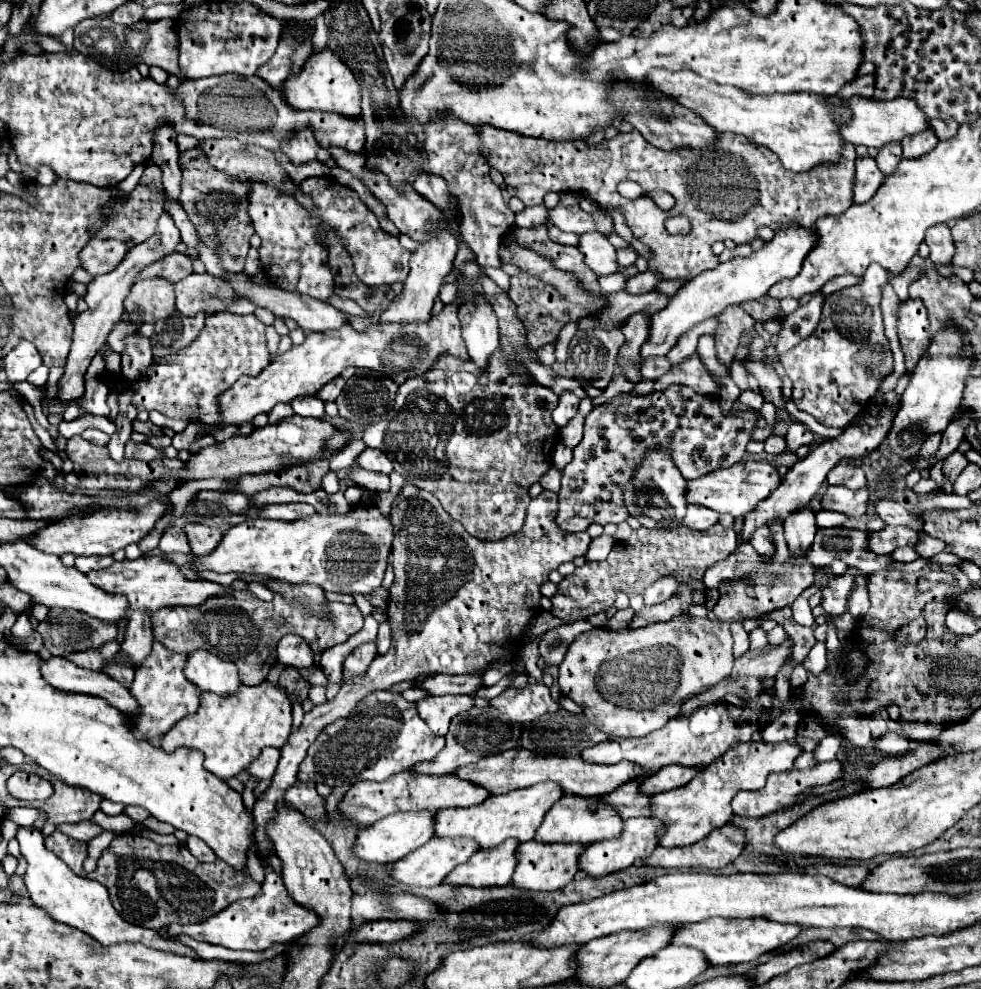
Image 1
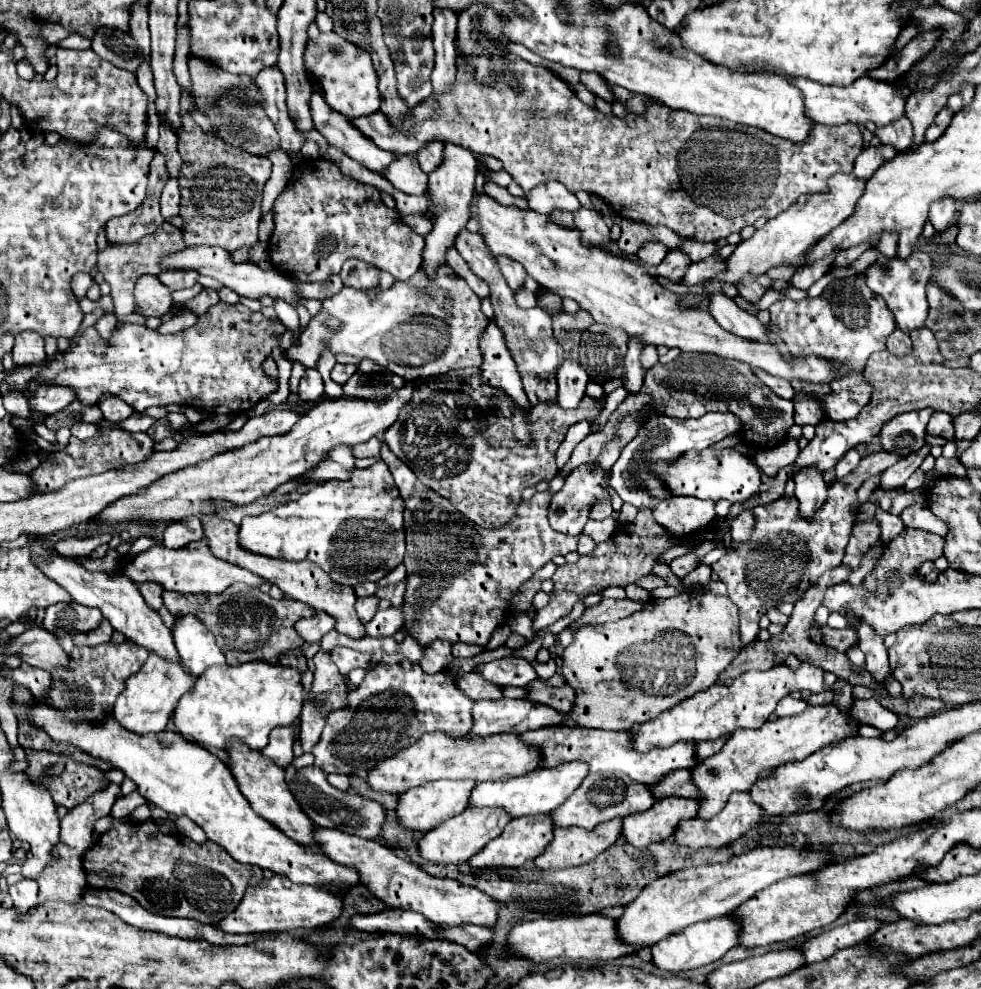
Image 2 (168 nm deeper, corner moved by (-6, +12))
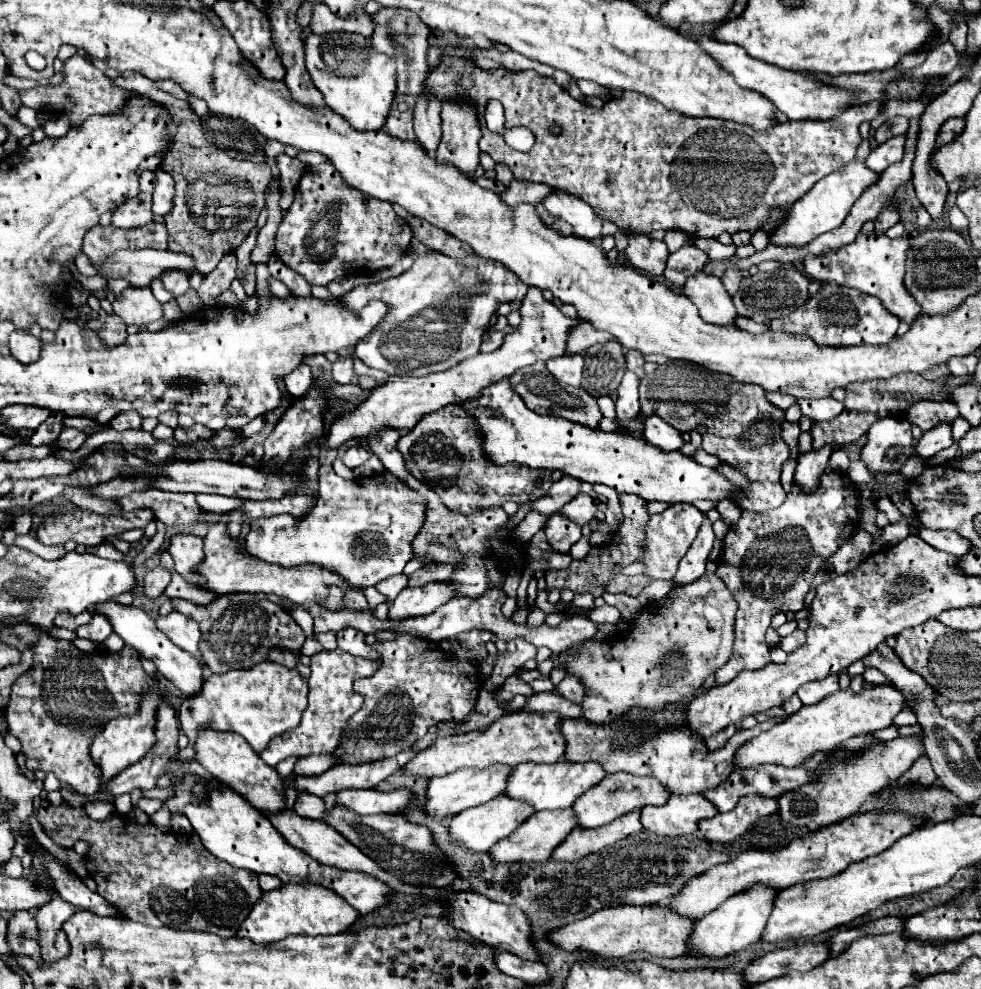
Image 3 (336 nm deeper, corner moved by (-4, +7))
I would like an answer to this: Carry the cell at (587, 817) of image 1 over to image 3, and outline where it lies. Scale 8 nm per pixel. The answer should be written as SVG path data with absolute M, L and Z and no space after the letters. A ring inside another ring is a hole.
M618 772L618 774L606 776L606 780L598 782L594 788L584 792L574 802L572 808L574 808L574 814L578 818L578 826L598 828L598 826L610 824L612 820L616 820L622 814L628 814L636 808L644 808L648 804L650 806L664 806L668 798L670 798L670 792L666 792L666 788L662 788L662 784L658 784L658 780L654 780L654 778L636 778L636 776L626 774L626 772Z

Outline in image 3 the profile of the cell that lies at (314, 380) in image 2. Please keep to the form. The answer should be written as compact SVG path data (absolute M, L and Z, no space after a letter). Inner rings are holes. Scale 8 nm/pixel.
M300 364L294 372L290 372L290 374L284 378L286 390L288 390L292 396L304 396L304 394L310 390L312 382L314 382L312 370L310 370L310 366L306 366L306 364Z

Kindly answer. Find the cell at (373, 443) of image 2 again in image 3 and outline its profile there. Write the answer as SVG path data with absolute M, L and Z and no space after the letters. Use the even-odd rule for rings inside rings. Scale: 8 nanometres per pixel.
M352 446L352 448L346 450L342 462L344 462L348 468L356 468L356 466L364 464L368 458L370 458L370 452L368 452L364 446Z

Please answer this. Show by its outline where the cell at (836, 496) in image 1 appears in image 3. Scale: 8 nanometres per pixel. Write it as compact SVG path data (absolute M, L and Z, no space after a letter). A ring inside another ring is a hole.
M938 424L938 428L932 428L930 432L924 432L924 436L918 440L916 456L922 458L922 460L928 460L938 450L944 450L948 446L952 446L950 424Z

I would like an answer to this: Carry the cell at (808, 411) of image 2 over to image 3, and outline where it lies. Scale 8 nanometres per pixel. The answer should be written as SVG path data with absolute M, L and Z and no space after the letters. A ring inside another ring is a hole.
M822 398L822 400L798 400L798 406L802 410L802 414L814 422L822 422L822 420L832 420L836 418L844 404L834 400L834 398Z

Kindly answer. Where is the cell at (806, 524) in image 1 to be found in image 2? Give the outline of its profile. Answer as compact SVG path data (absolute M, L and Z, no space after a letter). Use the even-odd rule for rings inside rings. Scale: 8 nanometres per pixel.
M804 467L800 475L794 475L794 483L796 483L794 493L800 501L800 513L804 517L812 517L818 511L818 507L824 505L828 493L822 473L816 471L816 467Z

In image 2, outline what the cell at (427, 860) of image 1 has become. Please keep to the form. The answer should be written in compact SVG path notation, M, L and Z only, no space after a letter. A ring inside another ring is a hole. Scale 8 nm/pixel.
M468 807L460 815L424 833L424 837L420 839L420 855L426 861L434 861L434 863L466 863L472 855L484 849L488 841L496 839L510 821L512 821L510 815L506 815L506 811L500 811L496 807L480 807L480 809Z

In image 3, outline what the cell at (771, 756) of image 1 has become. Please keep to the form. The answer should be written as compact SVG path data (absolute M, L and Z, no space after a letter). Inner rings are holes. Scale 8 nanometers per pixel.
M890 684L878 686L876 690L862 690L858 694L854 694L852 690L838 690L812 706L802 706L784 722L774 724L774 728L742 744L734 754L734 768L744 770L756 768L760 764L782 764L786 768L802 766L816 752L830 752L854 736L888 728L894 716L902 710L902 704L902 692L898 692Z

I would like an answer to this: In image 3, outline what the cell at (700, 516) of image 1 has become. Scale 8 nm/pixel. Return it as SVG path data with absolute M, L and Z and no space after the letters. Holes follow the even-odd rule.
M672 504L660 514L650 516L650 522L646 526L646 544L644 544L644 558L646 574L656 580L672 580L676 574L676 566L680 558L688 552L690 544L694 542L700 526L702 526L704 514L692 506L692 504Z

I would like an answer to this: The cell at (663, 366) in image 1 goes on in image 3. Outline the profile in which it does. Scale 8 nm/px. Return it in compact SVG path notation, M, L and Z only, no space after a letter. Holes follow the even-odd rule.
M632 350L626 352L626 368L632 370L638 378L644 376L644 364L646 364L646 360L644 360L642 352L632 352Z

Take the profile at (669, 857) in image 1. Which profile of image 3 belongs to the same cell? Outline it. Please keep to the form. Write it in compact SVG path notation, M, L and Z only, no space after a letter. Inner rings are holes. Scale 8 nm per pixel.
M744 796L738 800L736 808L726 814L716 814L698 822L700 834L708 842L732 842L748 831L762 816L776 812L776 798L762 796Z

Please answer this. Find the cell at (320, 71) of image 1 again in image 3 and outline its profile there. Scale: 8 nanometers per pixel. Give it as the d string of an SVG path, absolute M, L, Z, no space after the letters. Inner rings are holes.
M310 34L306 38L306 68L312 76L314 86L324 94L326 104L336 114L340 114L344 120L348 120L352 128L356 128L356 130L380 130L384 126L386 112L390 112L390 104L394 98L394 84L396 84L394 60L390 60L384 54L378 56L378 52L372 50L368 40L354 36L354 34L328 34L328 36Z

